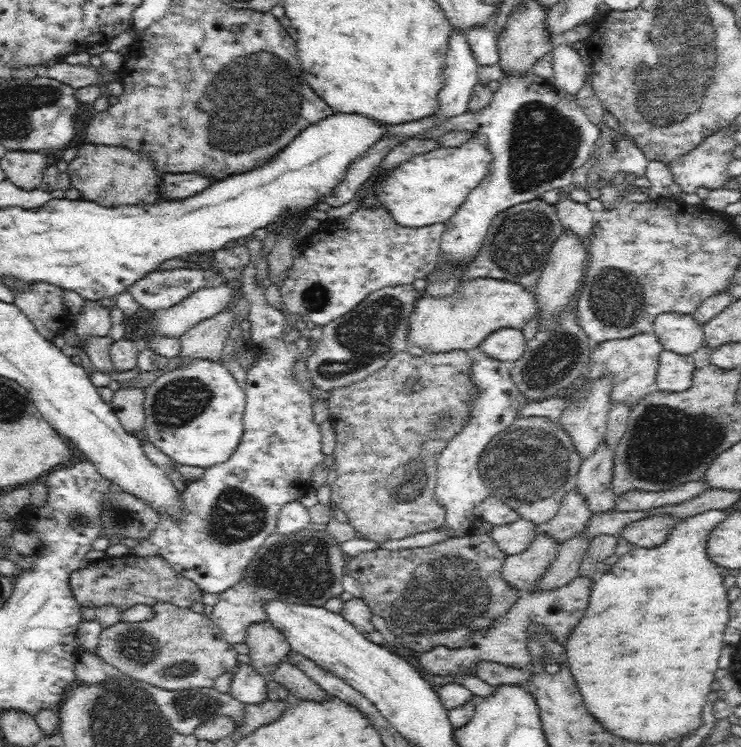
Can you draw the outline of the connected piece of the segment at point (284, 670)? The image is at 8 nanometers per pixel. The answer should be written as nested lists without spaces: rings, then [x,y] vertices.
[[[287,660],[273,670],[272,679],[288,689],[292,699],[325,701],[329,697],[319,684]]]

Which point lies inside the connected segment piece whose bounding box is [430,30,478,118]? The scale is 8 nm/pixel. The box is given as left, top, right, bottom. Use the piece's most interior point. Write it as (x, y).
(460, 73)

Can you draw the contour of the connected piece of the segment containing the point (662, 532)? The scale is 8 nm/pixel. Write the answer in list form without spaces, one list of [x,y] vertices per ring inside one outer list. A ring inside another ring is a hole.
[[[666,513],[648,516],[626,526],[618,538],[625,538],[636,547],[654,548],[668,538],[678,520],[674,516],[667,516]]]

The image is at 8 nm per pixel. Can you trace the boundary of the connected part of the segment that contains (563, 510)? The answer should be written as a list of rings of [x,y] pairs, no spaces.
[[[574,488],[562,499],[556,516],[537,526],[537,535],[548,535],[560,544],[565,543],[570,537],[580,534],[592,516],[584,495]]]

